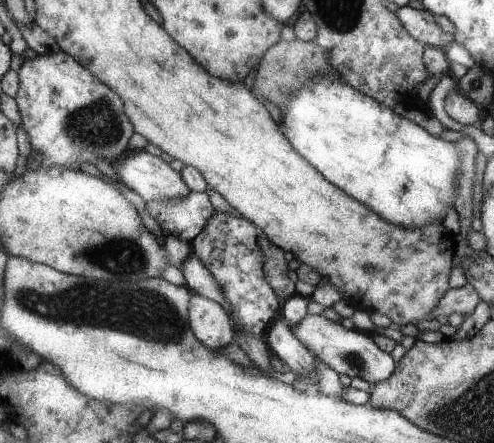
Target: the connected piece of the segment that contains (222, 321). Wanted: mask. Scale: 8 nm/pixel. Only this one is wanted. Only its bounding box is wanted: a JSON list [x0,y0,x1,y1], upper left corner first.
[189,293,238,351]

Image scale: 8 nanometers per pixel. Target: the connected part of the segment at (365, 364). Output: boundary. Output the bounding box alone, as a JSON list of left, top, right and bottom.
[290,313,397,385]

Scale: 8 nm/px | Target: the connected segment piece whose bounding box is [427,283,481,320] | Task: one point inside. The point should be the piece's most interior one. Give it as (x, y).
(465, 299)

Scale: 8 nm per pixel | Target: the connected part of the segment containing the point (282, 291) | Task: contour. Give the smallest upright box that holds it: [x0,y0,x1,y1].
[258,232,296,302]

